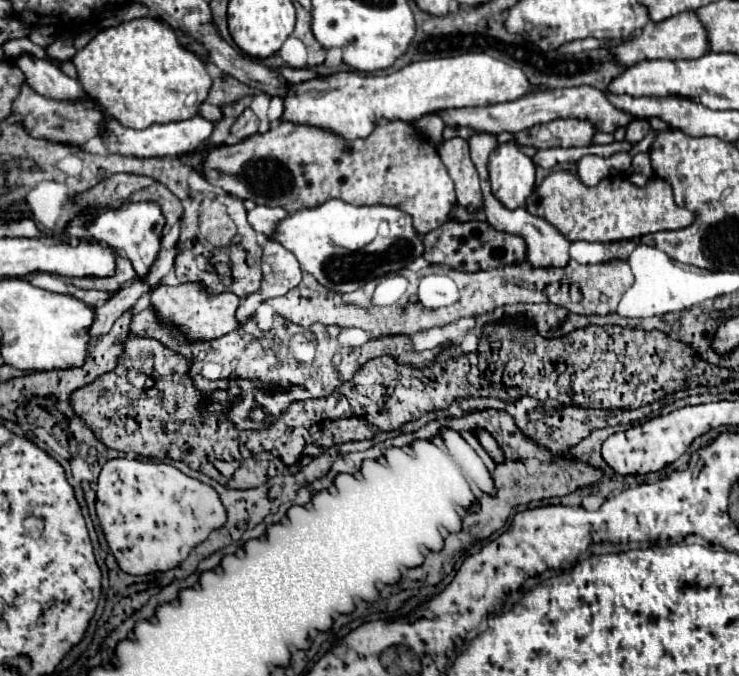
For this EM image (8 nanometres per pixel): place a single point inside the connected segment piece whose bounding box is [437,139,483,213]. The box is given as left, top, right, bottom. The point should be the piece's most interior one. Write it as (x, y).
(454, 153)

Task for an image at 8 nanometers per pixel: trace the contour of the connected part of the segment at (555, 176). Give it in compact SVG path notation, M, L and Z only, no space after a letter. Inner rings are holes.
M555 171L533 191L525 209L547 219L569 241L591 243L611 243L667 229L683 229L695 221L691 211L675 205L671 185L659 177L647 181L645 187L635 187L627 179L611 175L595 187L585 187L577 175L569 171Z

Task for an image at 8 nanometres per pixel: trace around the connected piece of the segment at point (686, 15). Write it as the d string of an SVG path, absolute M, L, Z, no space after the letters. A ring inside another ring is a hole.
M683 11L677 15L671 15L669 19L663 19L661 23L653 23L649 21L639 37L629 37L627 41L615 45L613 55L617 59L617 63L621 63L623 67L631 67L643 59L697 59L705 53L709 53L709 39L707 39L707 31L701 25L701 21L697 19L695 11Z

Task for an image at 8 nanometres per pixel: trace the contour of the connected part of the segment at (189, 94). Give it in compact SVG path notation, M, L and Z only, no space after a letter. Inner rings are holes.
M153 17L125 21L117 27L99 31L83 49L75 53L71 61L77 67L77 79L85 93L93 97L111 119L117 119L123 127L131 129L147 129L155 123L175 123L195 117L211 87L205 63L195 53L179 45L173 29Z

